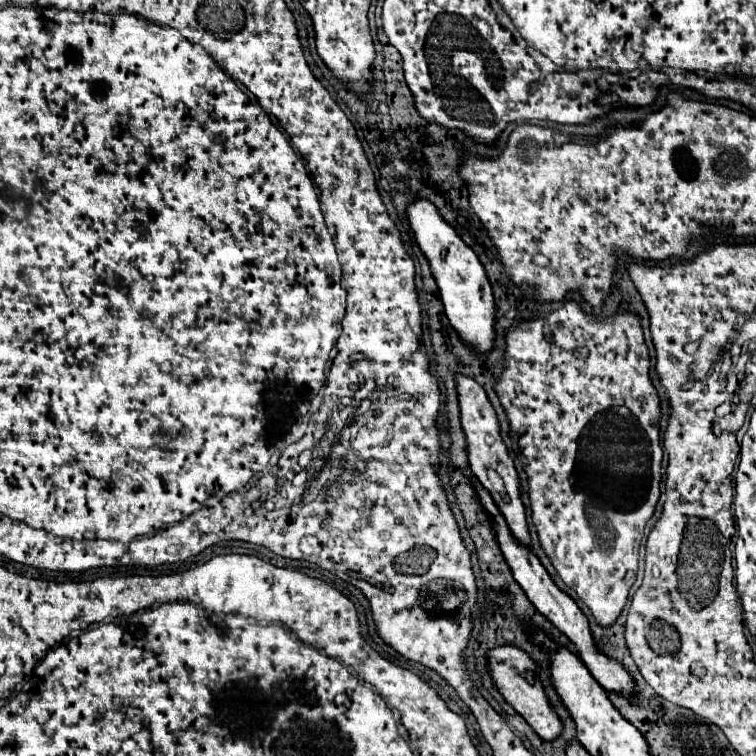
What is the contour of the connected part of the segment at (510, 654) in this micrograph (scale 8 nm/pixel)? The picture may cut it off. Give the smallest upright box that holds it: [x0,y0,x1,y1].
[487,646,563,740]

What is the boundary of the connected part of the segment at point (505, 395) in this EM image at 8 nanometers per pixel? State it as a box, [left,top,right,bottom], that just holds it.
[493,300,663,628]

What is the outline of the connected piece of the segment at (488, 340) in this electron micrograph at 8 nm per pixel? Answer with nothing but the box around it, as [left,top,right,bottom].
[405,200,495,352]

